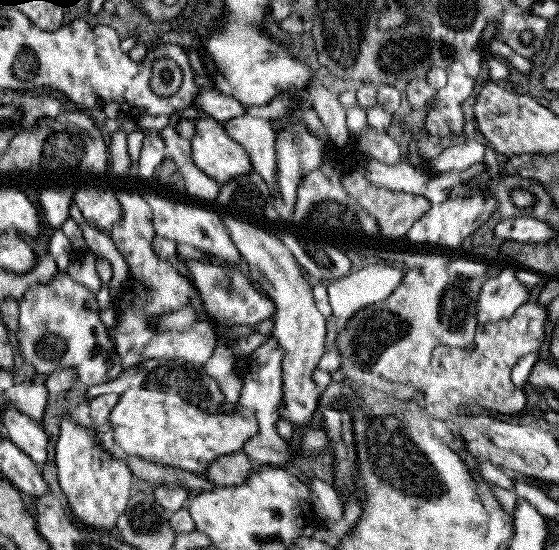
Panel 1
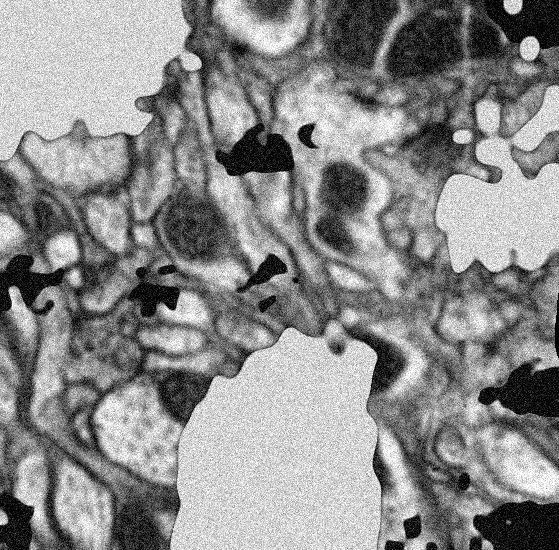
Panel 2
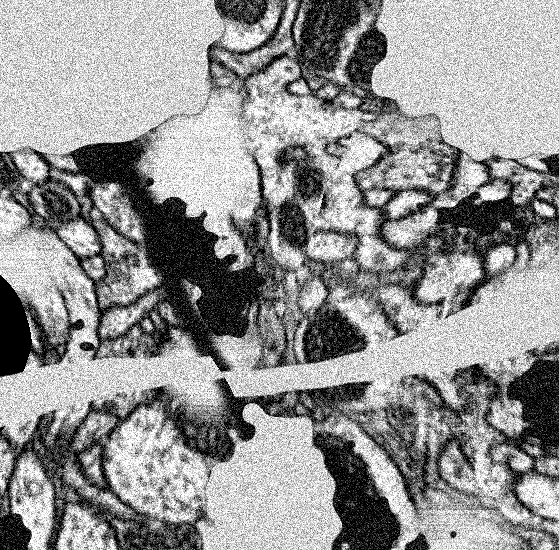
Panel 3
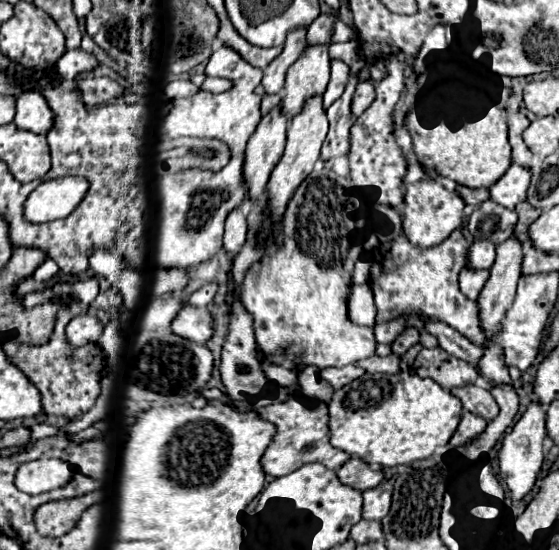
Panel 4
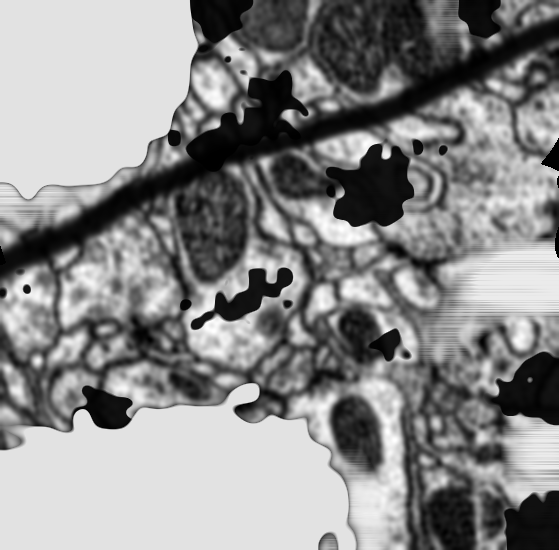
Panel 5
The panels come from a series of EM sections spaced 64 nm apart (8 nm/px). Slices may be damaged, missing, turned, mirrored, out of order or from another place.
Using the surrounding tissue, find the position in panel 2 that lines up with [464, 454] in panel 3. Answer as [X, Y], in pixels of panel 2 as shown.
[459, 431]

